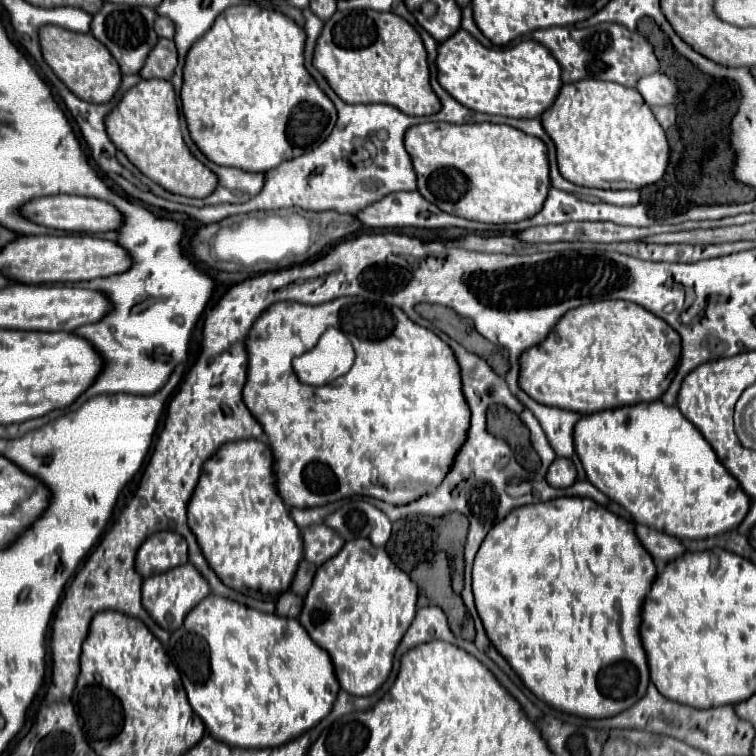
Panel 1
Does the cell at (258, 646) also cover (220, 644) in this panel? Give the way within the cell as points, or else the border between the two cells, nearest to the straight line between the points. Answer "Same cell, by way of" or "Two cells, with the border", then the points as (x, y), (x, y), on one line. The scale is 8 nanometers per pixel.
Same cell, by way of (224, 623)

